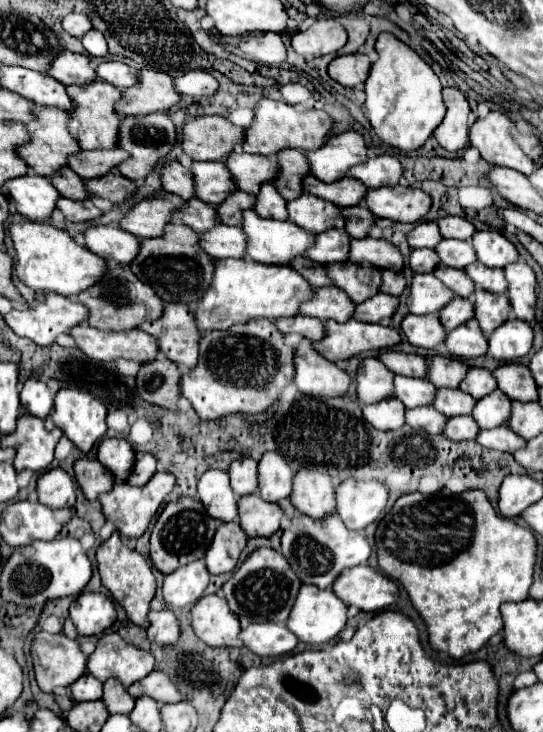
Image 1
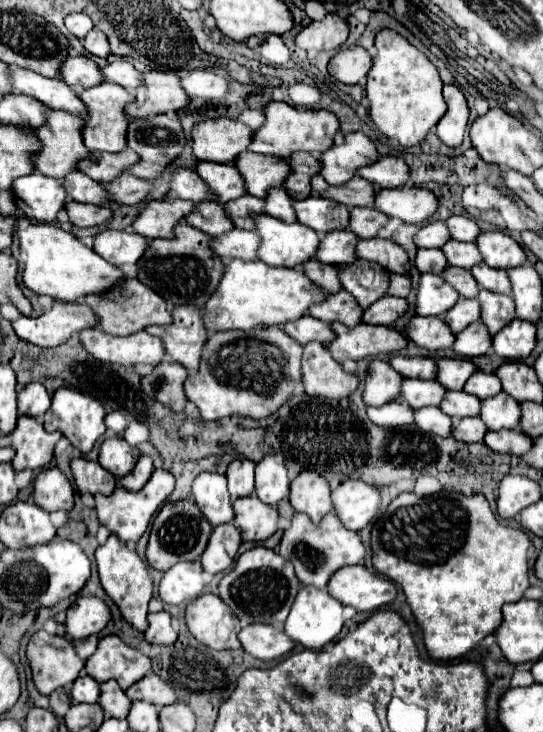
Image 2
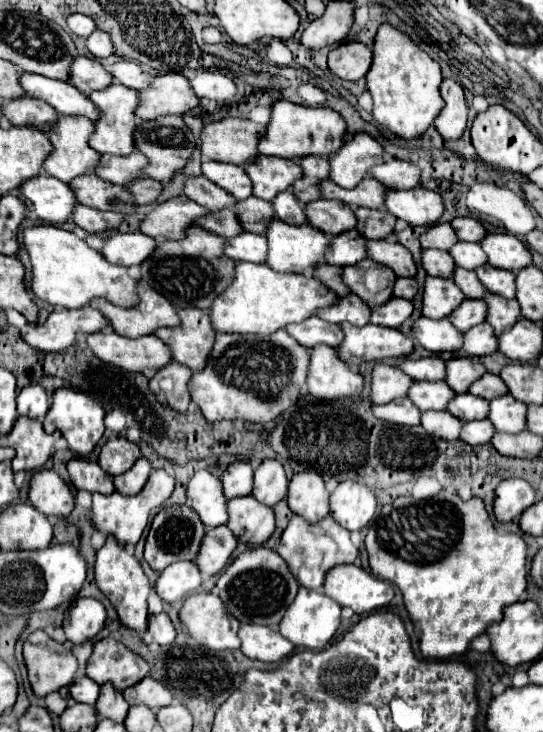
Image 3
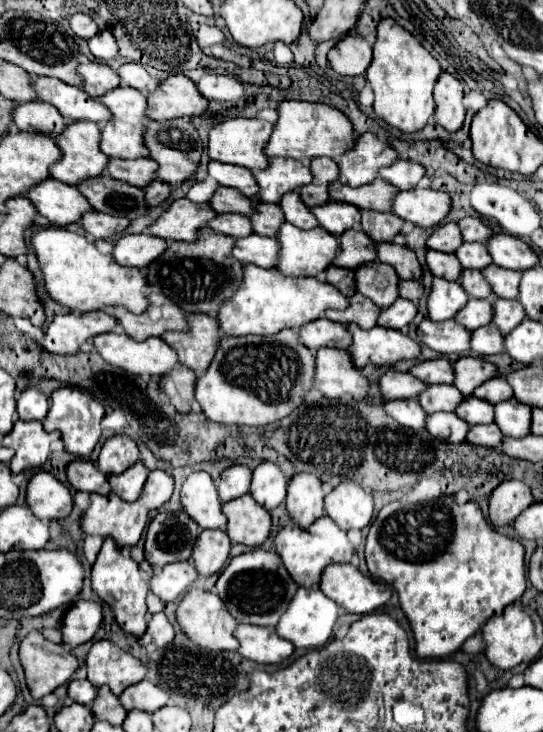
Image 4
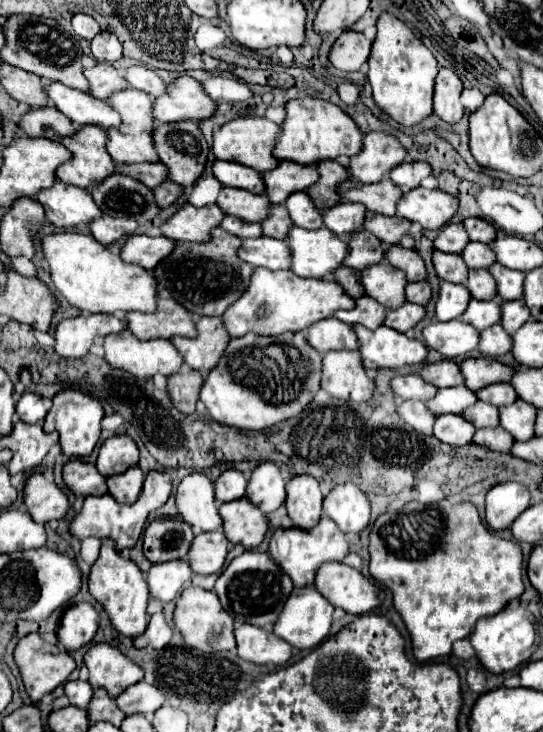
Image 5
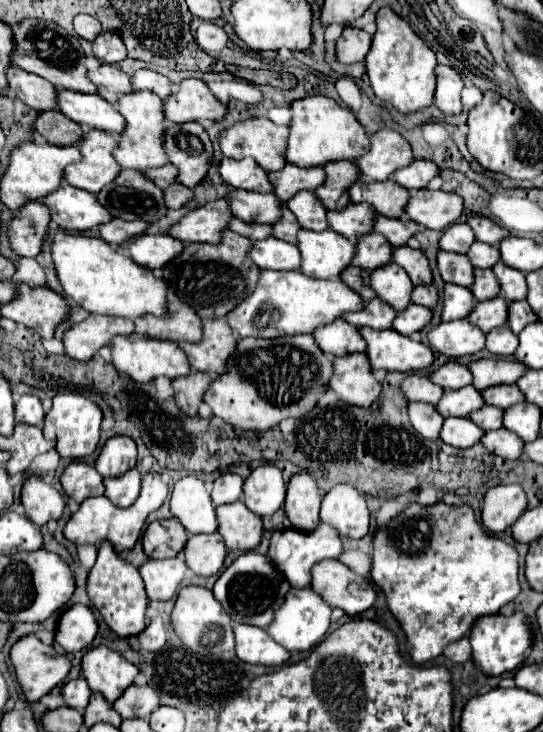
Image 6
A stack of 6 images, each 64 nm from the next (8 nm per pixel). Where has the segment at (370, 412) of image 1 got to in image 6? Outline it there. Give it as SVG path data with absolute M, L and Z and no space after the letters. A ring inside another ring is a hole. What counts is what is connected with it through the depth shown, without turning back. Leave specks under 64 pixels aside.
M410 402L408 416L410 416L412 426L424 438L428 438L428 440L438 440L440 438L440 430L442 430L444 418L436 410L436 406L432 406L428 402Z

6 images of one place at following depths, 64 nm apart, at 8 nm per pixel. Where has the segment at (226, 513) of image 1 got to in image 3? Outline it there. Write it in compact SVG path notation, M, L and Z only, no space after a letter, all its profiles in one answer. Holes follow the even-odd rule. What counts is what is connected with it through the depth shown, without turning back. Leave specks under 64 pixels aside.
M198 470L186 486L188 506L200 516L204 528L216 528L228 522L226 498L222 492L220 478L208 470Z

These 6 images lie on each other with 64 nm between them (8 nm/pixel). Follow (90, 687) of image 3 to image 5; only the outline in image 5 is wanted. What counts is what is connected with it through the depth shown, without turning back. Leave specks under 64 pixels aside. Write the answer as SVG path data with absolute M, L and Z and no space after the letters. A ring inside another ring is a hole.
M76 680L76 682L66 682L64 686L64 694L68 696L70 704L76 706L76 708L88 708L88 702L92 698L92 692L90 692L90 684L88 682L82 682L82 680Z

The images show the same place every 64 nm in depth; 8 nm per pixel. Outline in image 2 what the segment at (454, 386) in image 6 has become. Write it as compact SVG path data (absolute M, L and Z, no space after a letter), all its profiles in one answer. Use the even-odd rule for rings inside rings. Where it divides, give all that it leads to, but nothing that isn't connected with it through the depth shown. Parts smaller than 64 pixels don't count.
M394 354L390 358L390 366L396 368L404 378L422 378L422 380L436 380L438 374L438 366L436 360L432 358L408 358L408 356L400 356Z

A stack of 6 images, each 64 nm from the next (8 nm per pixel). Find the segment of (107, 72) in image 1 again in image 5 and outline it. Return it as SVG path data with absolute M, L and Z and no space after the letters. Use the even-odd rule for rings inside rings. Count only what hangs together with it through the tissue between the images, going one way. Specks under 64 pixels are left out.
M146 66L128 68L126 80L128 80L128 86L142 90L142 92L148 92L154 98L158 98L166 92L166 82L152 68L146 68Z

